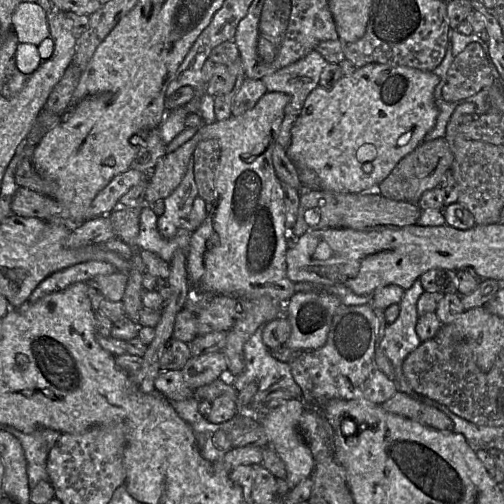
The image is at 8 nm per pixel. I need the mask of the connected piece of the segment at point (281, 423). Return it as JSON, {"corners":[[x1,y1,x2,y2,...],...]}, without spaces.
{"corners":[[291,399,270,410,260,422,268,437,268,446,271,446,285,463,286,481,290,490,303,479,310,477,315,470,315,461,311,450,298,429,298,422,304,410,304,403,300,399]]}

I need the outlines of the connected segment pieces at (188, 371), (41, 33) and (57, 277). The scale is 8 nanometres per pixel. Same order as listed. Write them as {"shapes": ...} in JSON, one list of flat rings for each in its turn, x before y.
{"shapes":[[[221,351,190,358,182,373,185,383,196,390,219,379,227,369,227,360]],[[22,2,12,15,12,30,18,43,40,44,50,38,48,17,44,9,35,2]],[[87,261,57,271,45,278,32,292,29,302,36,302,42,297,62,291,78,282,94,280,99,275,110,275,120,272,108,262]]]}

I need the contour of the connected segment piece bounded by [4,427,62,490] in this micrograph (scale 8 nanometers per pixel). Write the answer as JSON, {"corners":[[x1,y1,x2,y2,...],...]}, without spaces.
{"corners":[[13,427,4,428,13,434,23,447,30,489,32,490,42,480,49,481,48,455,62,433,48,428,39,428,32,433,24,433]]}

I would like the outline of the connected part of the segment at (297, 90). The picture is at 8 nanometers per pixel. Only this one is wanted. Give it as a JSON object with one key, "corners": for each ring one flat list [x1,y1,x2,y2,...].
{"corners":[[313,50,261,80,267,91,282,92,290,96,284,113,297,119,306,98,318,86,320,75,328,64,320,53]]}

